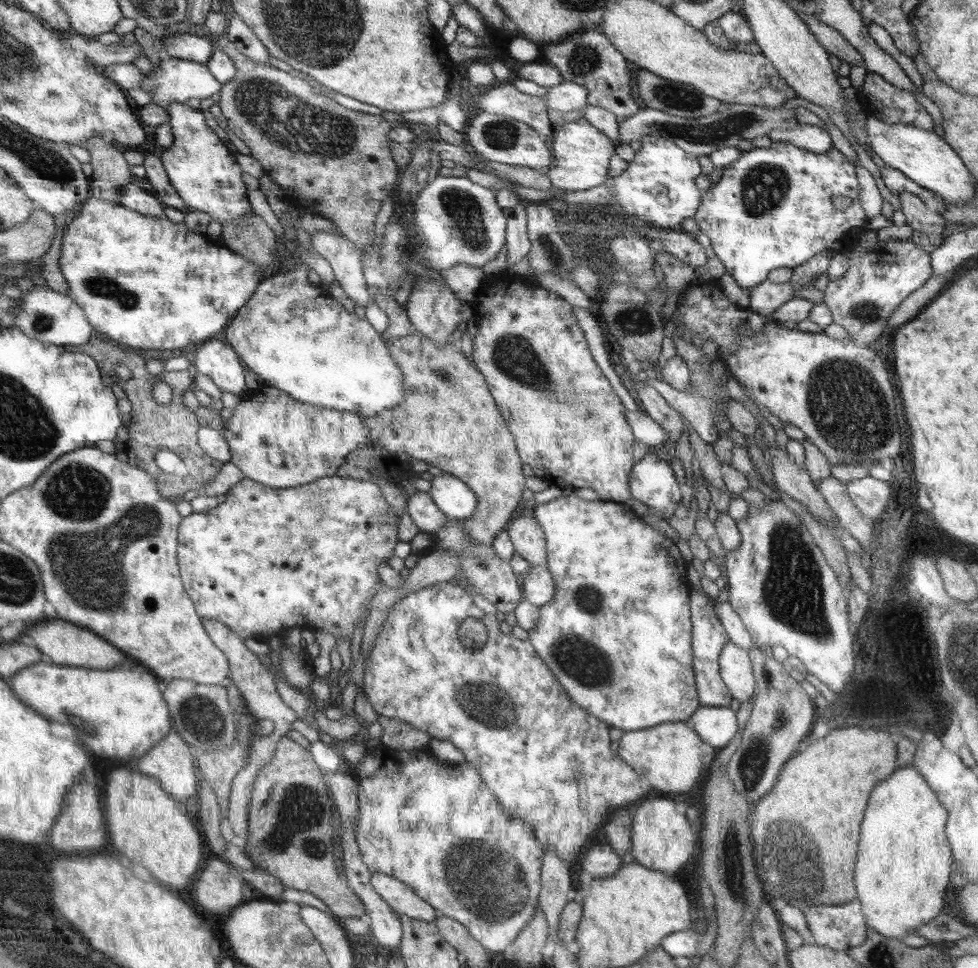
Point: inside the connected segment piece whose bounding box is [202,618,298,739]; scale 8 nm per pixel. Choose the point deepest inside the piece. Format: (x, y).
(257, 684)

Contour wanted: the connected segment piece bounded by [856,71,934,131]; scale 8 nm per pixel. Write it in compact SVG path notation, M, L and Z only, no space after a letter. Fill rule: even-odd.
M867 71L862 90L856 93L861 111L882 122L913 124L934 131L932 116L916 100L915 94L895 87L883 76Z

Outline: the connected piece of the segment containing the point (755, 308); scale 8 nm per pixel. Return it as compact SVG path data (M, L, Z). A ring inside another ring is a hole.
M767 280L762 281L747 292L750 298L749 310L767 316L788 300L792 300L795 290L789 283L772 284Z

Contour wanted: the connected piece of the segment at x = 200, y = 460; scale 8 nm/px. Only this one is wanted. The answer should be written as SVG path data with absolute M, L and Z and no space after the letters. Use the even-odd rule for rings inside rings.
M98 335L88 340L86 344L82 344L82 352L90 352L90 357L94 357L99 361L103 368L102 370L115 379L116 385L124 390L125 396L132 402L132 420L130 420L127 429L129 437L124 443L129 463L144 469L148 473L152 473L158 487L160 487L159 491L167 498L180 500L186 490L204 490L205 486L212 482L216 474L221 471L223 463L207 456L198 445L197 432L202 424L196 413L182 404L182 394L186 390L191 390L192 378L190 378L190 372L172 372L170 375L154 377L148 373L145 365L146 359L138 356L138 352L136 354L131 348L120 346L120 344L106 340ZM117 364L124 364L132 371L134 376L131 378L131 383L124 383L124 380L117 378L117 374L114 371ZM163 378L169 381L173 391L173 397L168 404L160 404L151 393L154 384ZM163 449L173 452L185 461L191 476L173 475L160 469L154 459L155 454Z

